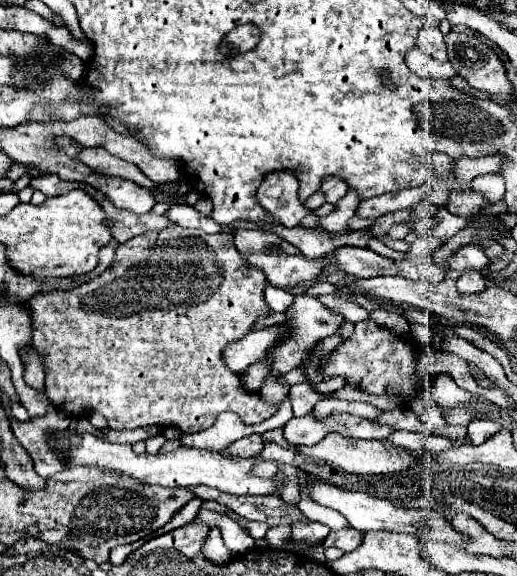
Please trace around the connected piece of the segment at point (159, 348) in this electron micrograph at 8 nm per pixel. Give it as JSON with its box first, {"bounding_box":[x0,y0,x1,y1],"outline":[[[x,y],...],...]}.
{"bounding_box":[27,227,277,433],"outline":[[[167,227],[163,231],[147,231],[135,237],[135,247],[137,247],[137,263],[131,259],[123,259],[123,253],[117,253],[113,259],[111,267],[101,273],[99,277],[89,281],[89,301],[73,301],[71,291],[49,291],[49,293],[35,293],[31,301],[27,301],[27,311],[31,313],[31,323],[33,323],[33,339],[29,343],[29,353],[39,353],[43,357],[43,367],[47,369],[47,381],[45,381],[45,395],[47,399],[59,407],[63,413],[69,417],[81,417],[81,415],[91,415],[91,413],[101,413],[109,421],[109,427],[115,431],[125,431],[125,429],[139,429],[139,427],[173,427],[177,425],[183,433],[199,433],[209,427],[213,427],[217,415],[221,411],[233,411],[241,417],[245,425],[255,425],[265,419],[269,419],[277,409],[273,409],[269,403],[261,401],[257,393],[247,393],[243,389],[239,375],[229,371],[221,359],[221,351],[227,343],[241,339],[243,335],[249,333],[249,327],[259,315],[267,315],[269,307],[263,301],[263,289],[267,285],[267,279],[261,271],[249,267],[243,257],[239,255],[233,235],[231,233],[215,233],[209,235],[201,229],[183,229],[183,227]]]}

